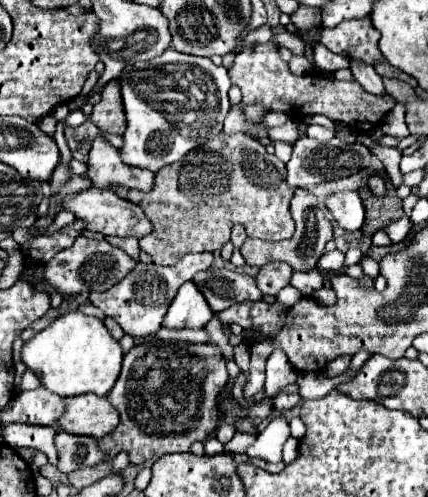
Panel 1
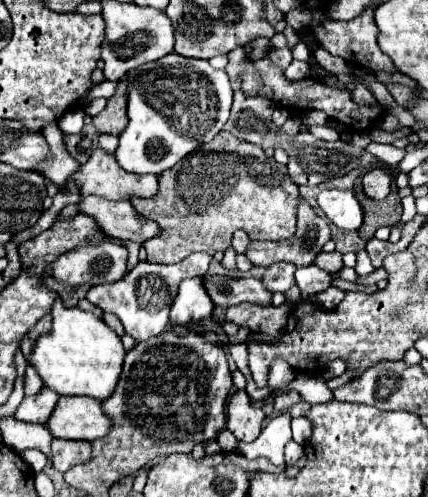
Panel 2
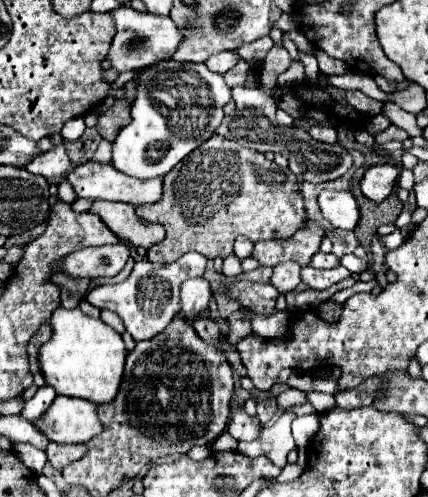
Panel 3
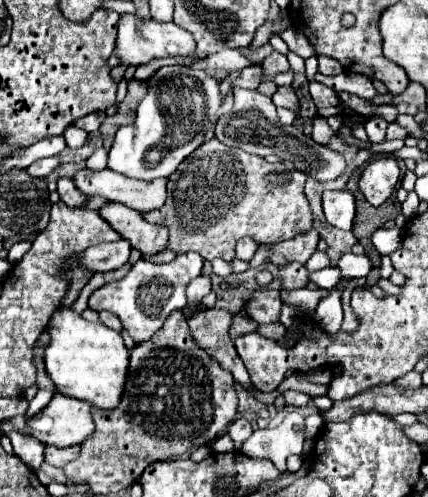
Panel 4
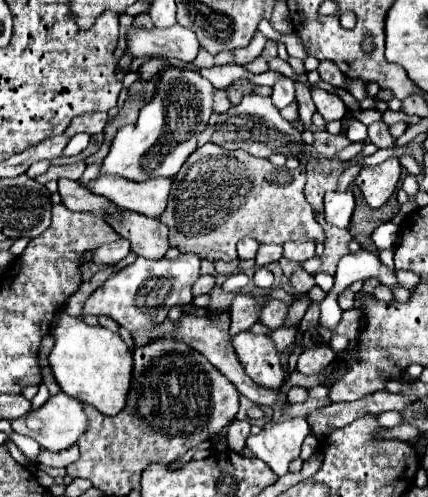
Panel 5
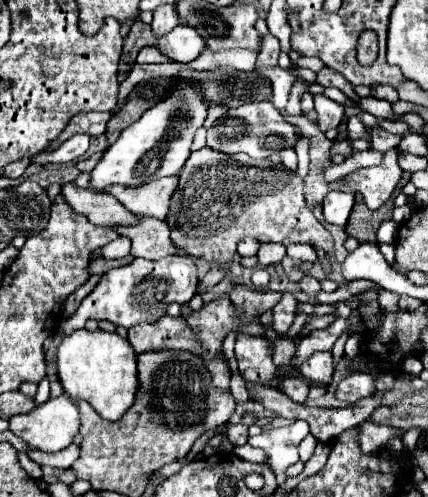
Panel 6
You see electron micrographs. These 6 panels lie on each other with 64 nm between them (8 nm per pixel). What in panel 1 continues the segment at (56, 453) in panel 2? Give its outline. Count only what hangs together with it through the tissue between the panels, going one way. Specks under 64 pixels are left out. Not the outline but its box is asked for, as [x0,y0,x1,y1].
[56,432,106,472]

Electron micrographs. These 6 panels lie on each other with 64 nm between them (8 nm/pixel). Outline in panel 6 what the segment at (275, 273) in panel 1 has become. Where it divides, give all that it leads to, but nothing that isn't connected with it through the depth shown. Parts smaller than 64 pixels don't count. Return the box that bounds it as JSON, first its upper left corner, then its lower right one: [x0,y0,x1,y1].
[298,276,320,296]

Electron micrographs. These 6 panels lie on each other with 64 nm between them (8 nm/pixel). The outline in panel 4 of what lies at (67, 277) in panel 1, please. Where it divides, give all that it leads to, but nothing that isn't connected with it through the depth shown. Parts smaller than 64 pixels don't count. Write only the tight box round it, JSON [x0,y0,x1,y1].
[78,240,130,272]

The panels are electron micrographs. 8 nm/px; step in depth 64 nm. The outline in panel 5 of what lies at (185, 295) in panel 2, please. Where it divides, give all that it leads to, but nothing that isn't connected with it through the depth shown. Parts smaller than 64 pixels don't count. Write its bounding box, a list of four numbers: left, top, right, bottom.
[192,276,214,298]

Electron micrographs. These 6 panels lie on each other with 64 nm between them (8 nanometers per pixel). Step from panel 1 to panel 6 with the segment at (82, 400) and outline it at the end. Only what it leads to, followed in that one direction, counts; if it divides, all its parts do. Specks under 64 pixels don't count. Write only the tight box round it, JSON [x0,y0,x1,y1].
[10,394,80,452]

